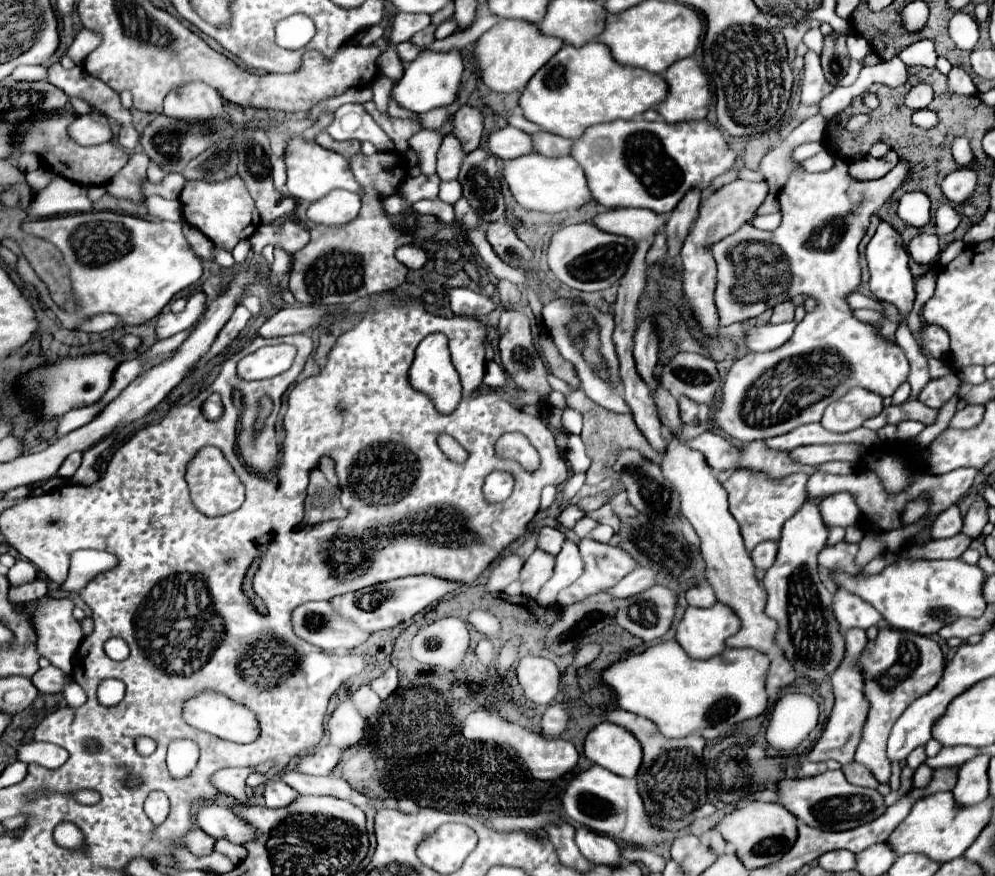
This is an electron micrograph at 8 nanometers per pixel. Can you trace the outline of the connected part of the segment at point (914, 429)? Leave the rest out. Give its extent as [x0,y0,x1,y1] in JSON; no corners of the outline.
[897,421,925,441]

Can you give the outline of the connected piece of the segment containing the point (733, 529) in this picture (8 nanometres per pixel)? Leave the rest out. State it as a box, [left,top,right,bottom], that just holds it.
[661,443,777,653]

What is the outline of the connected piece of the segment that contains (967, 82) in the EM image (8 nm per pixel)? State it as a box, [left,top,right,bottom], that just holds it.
[947,65,977,95]

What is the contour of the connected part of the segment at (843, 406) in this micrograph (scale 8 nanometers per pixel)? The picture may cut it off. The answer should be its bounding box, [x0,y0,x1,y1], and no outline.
[821,387,883,433]

